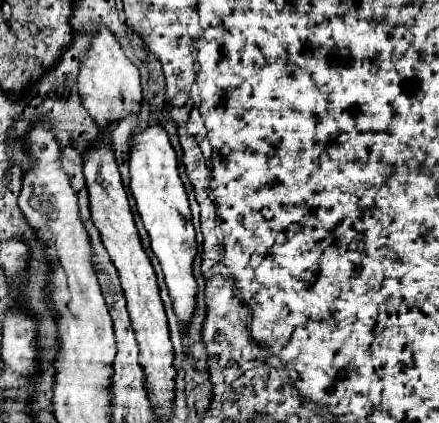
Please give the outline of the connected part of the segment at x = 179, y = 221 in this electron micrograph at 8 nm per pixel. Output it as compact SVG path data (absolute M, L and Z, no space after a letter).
M149 125L143 133L133 135L129 171L131 171L131 191L137 201L137 211L151 237L151 249L163 267L169 297L173 301L173 311L181 325L189 325L195 315L195 297L197 297L197 283L193 277L197 241L191 223L193 215L189 209L187 193L177 171L177 157L163 127Z

